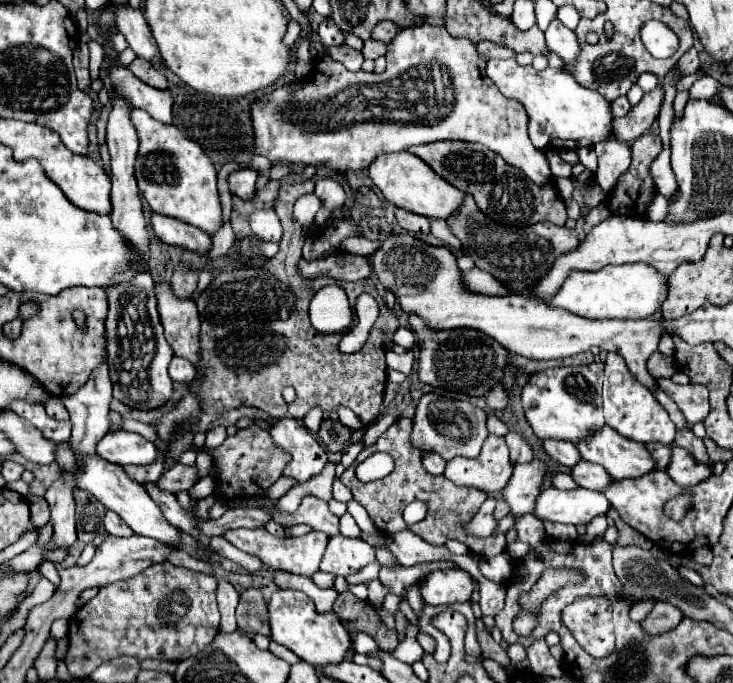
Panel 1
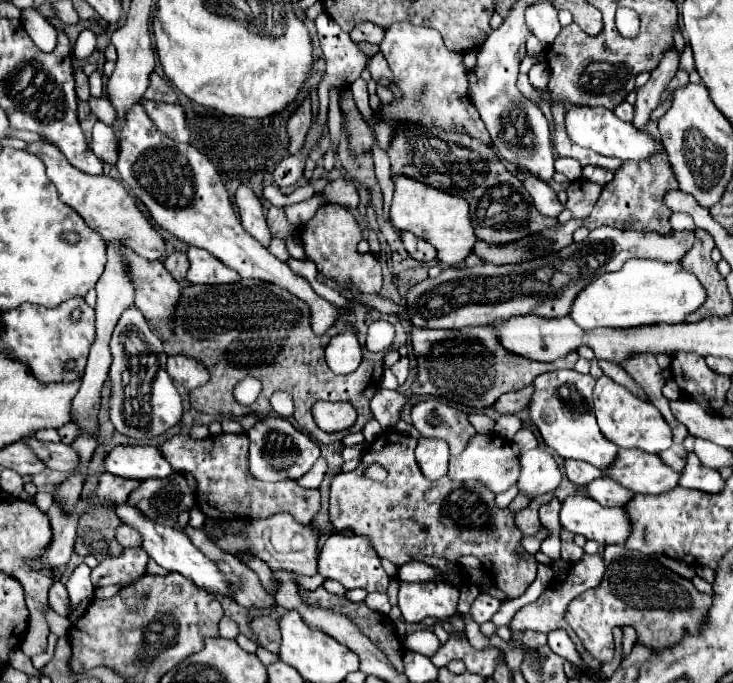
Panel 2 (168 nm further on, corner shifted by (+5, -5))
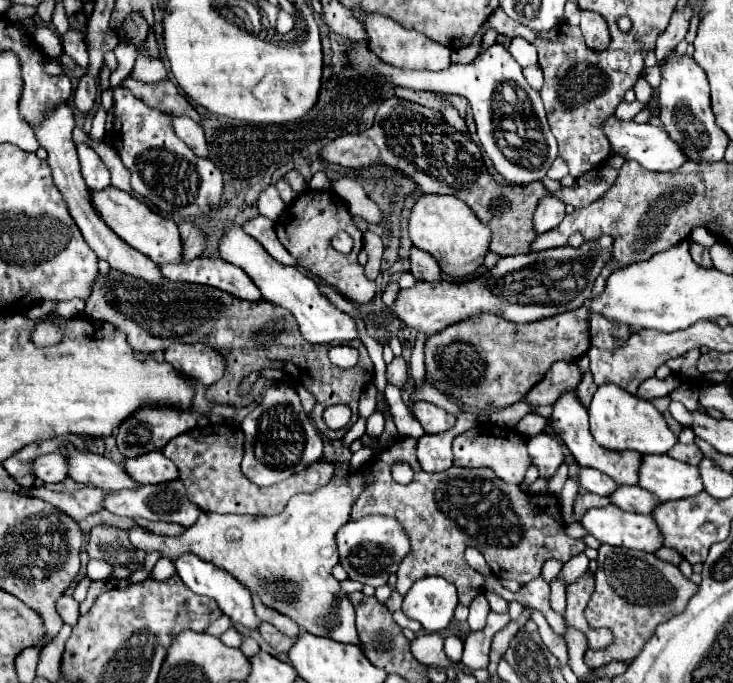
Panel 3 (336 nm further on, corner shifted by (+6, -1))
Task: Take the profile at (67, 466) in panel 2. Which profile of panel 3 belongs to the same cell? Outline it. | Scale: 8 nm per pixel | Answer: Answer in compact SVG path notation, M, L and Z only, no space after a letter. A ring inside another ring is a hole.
M66 442L66 464L68 474L72 480L82 484L92 484L108 492L118 492L124 488L138 486L122 468L122 464L114 464L112 460L94 454L94 452L80 452L72 442Z

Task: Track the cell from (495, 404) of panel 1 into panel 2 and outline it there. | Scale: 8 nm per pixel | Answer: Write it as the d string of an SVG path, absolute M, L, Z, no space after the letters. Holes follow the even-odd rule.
M533 386L517 390L517 392L509 392L509 394L501 396L501 400L497 400L497 404L493 408L499 414L519 414L521 410L529 408L531 394L533 394Z

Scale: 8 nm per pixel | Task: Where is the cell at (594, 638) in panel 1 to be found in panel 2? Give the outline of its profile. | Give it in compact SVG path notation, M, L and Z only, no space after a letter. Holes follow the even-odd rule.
M605 546L603 560L607 570L601 584L573 600L565 616L569 620L569 626L577 632L585 648L595 658L599 658L601 662L611 660L611 630L615 626L635 628L639 644L653 650L675 644L677 640L681 640L683 632L699 630L703 616L707 616L711 596L697 592L691 580L671 572L655 556L645 556L625 546Z

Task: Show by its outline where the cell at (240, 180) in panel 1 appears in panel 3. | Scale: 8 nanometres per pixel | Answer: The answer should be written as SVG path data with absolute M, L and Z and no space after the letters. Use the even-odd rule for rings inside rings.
M256 216L248 222L244 222L244 232L250 234L252 238L256 238L270 256L274 256L276 260L280 260L282 264L288 264L288 266L294 266L296 260L288 254L288 250L280 244L276 232L274 232L274 222L266 216Z

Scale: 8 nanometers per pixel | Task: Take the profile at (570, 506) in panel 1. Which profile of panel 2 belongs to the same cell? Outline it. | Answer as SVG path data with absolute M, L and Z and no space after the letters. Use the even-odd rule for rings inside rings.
M569 496L563 502L561 526L573 534L583 534L587 540L595 540L601 546L625 544L631 536L631 518L625 508L605 508L589 496Z

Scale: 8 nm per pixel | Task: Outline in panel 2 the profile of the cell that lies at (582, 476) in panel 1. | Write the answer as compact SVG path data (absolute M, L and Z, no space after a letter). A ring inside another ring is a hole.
M601 478L601 480L595 480L593 484L589 484L587 488L589 496L593 500L597 500L599 504L603 506L609 506L609 508L623 508L629 504L629 500L633 500L633 492L623 488L619 482L611 480L611 478Z

